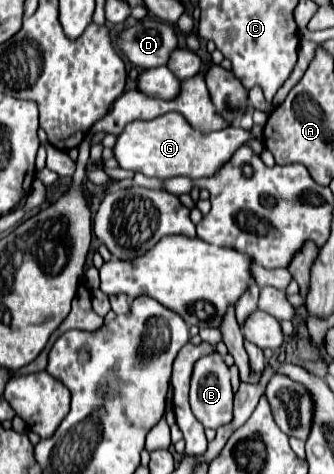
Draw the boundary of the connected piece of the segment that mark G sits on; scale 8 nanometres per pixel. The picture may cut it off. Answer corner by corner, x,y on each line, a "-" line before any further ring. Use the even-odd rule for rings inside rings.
176,112
158,116
148,122
134,122
124,128
114,146
114,158
120,168
142,172
144,176
154,176
168,180
174,176
186,176
190,180
214,176
248,139
261,138
263,126
254,125
250,132
242,128
224,128
216,132
200,132
190,126
190,122

